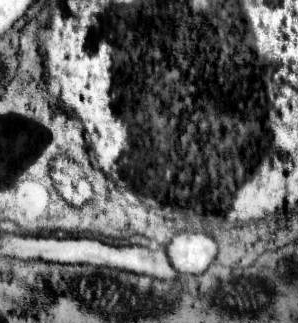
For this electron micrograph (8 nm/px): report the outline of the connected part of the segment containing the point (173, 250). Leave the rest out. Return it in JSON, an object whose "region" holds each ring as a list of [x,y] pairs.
{"region":[[[180,232],[166,246],[172,268],[180,274],[202,274],[216,258],[216,242],[208,234]]]}

